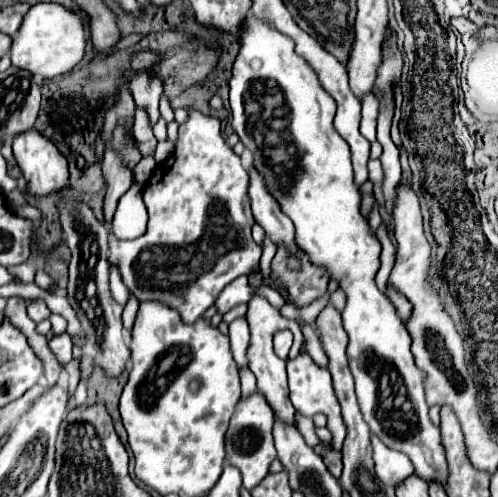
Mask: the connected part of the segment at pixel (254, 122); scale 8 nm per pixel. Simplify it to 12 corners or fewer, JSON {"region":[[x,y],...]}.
{"region":[[245,19],[231,125],[339,283],[357,403],[415,473],[441,431],[361,213],[335,99]]}

